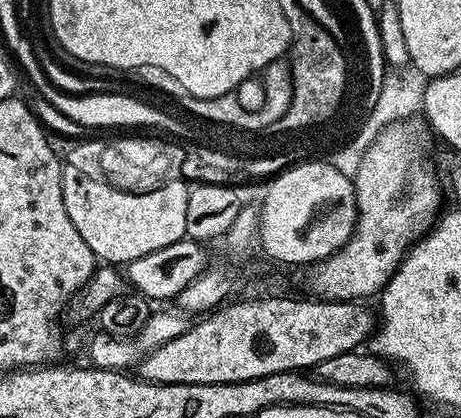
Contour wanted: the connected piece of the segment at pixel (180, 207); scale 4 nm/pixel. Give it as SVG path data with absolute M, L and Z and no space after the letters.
M74 167L61 168L62 199L66 203L66 215L70 215L70 223L78 227L78 235L86 239L86 247L101 262L123 267L134 259L142 259L150 255L150 251L162 251L162 247L170 247L170 243L178 243L186 237L186 203L188 202L189 186L187 184L168 185L165 189L153 189L149 193L133 192L125 196L117 186L107 181L97 184Z

